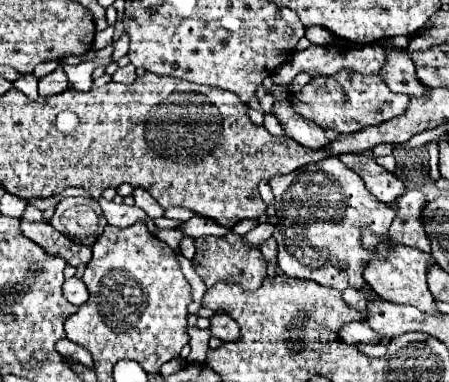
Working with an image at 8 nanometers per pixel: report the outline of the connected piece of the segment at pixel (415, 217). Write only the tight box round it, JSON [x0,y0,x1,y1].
[389,189,431,253]

